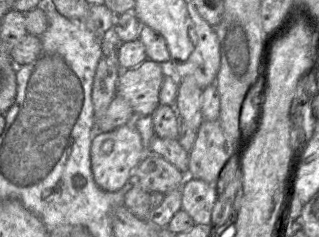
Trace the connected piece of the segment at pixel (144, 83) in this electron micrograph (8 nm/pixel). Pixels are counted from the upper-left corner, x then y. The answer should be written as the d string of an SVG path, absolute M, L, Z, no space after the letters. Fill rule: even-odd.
M146 58L138 68L121 68L117 94L133 108L136 117L152 115L160 105L159 92L164 79L159 62Z

